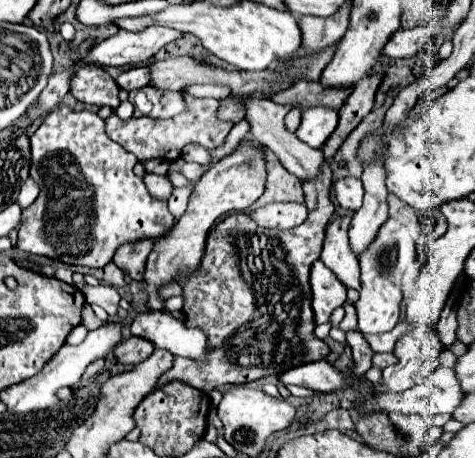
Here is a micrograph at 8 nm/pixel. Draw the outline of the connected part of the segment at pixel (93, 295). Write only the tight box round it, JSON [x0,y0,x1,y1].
[84,284,120,316]

